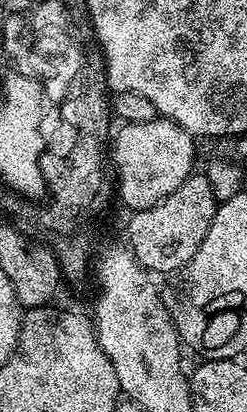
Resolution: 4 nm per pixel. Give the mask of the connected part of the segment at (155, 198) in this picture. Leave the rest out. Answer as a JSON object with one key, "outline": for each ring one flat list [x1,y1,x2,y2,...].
{"outline":[[163,115,151,123,122,124,121,130,111,137,111,165,117,168,115,193,129,211,155,207,175,187,179,187,188,177,194,176,193,160,197,157,195,138,174,121]]}

